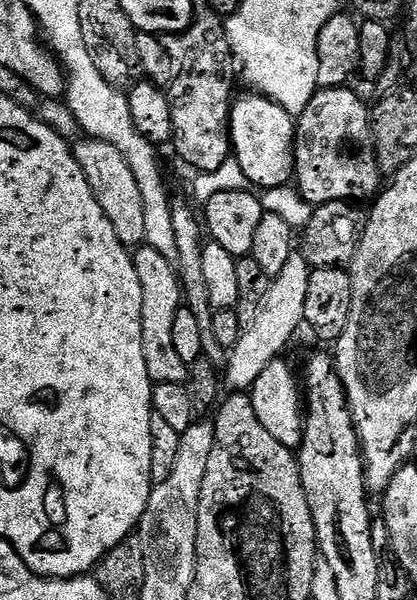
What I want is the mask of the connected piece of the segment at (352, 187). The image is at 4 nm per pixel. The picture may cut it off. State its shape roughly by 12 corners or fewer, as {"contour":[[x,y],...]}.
{"contour":[[318,88],[296,118],[295,188],[368,202],[383,174],[371,109]]}

